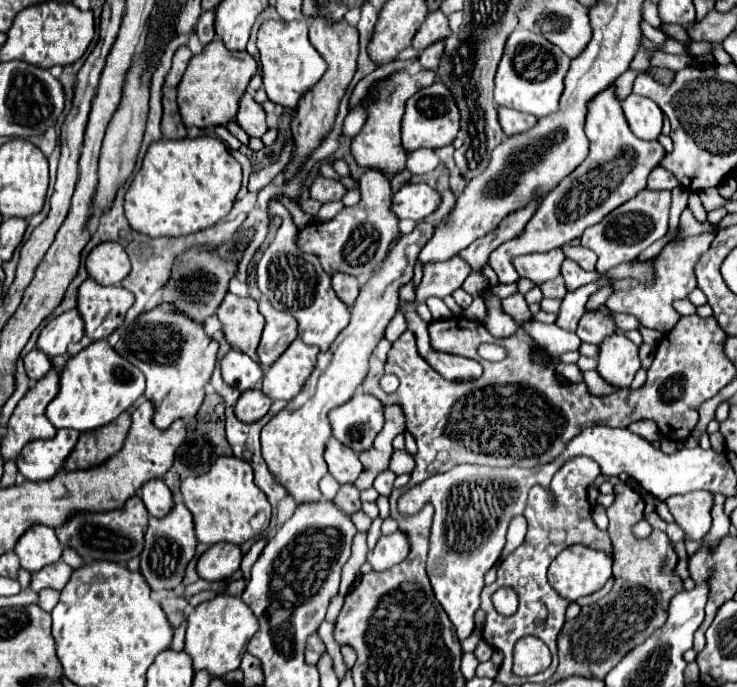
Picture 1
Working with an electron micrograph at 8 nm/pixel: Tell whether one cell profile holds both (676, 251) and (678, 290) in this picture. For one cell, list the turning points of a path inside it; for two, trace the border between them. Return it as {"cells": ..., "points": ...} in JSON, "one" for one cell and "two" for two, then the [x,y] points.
{"cells":"one","points":[[676,271]]}

